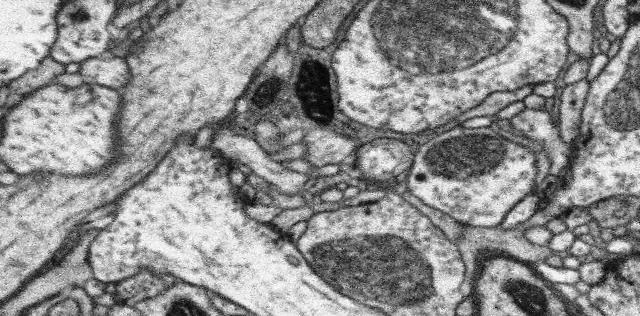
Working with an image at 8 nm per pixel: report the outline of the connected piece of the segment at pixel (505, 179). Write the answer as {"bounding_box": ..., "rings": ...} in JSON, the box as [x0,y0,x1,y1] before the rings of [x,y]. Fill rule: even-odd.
{"bounding_box":[405,126,537,228],"rings":[[[447,126],[437,131],[434,138],[429,138],[413,154],[413,163],[405,173],[407,192],[421,200],[423,205],[449,215],[460,225],[475,228],[499,226],[507,211],[535,190],[534,178],[537,170],[531,149],[505,140],[490,128]]]}

